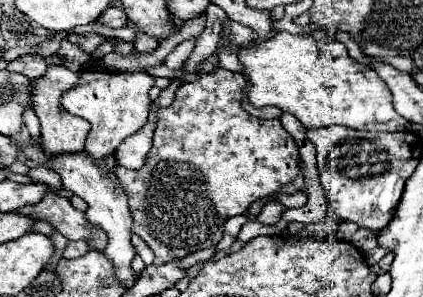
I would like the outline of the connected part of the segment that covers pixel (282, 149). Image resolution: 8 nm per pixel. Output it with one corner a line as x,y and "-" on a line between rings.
214,67
214,73
200,73
198,81
186,83
178,89
176,99
168,109
158,111
148,163
138,171
124,167
114,169
130,199
134,219
132,233
154,251
156,265
216,245
222,239
226,219
246,213
250,203
276,193
298,175
298,147
280,121
262,121
242,109
244,79
242,73
226,71
222,67

